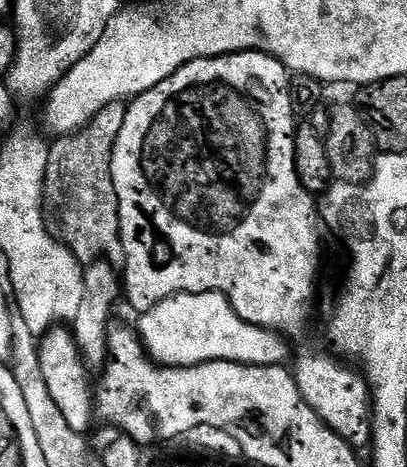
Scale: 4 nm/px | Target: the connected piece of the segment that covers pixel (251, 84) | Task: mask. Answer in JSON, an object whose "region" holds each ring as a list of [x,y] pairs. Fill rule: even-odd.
{"region":[[[235,51],[233,55],[217,55],[215,59],[197,59],[191,63],[186,63],[179,71],[172,73],[160,85],[148,89],[143,95],[134,96],[132,102],[126,107],[126,116],[124,117],[124,129],[120,129],[120,137],[116,137],[116,149],[112,153],[112,177],[116,185],[116,197],[120,205],[120,219],[122,221],[122,238],[124,240],[124,299],[127,299],[138,313],[151,311],[160,301],[171,299],[173,295],[199,295],[214,291],[222,295],[232,305],[234,312],[244,321],[248,321],[257,327],[263,327],[269,331],[276,331],[287,340],[298,339],[306,330],[309,329],[310,314],[314,311],[314,294],[318,291],[318,278],[322,275],[322,231],[324,224],[320,214],[319,204],[315,196],[302,184],[298,176],[298,166],[294,160],[294,137],[296,134],[296,112],[293,107],[293,97],[288,93],[288,72],[283,63],[279,63],[273,55],[268,55],[264,51]]]}

